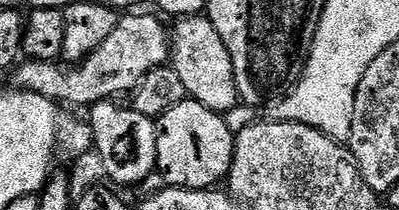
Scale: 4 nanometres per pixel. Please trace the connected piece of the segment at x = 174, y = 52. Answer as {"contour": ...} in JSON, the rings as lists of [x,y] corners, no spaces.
{"contour":[[[206,16],[181,18],[174,23],[170,31],[171,56],[170,65],[175,67],[177,76],[181,76],[187,89],[188,99],[205,104],[213,112],[227,115],[231,109],[240,105],[237,80],[233,72],[233,60],[229,56],[229,48],[217,36],[217,28]]]}

